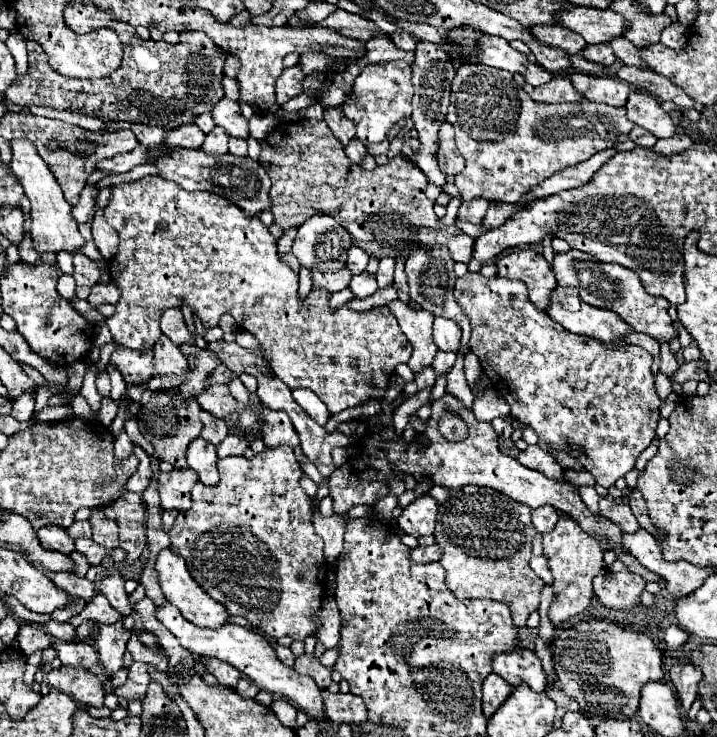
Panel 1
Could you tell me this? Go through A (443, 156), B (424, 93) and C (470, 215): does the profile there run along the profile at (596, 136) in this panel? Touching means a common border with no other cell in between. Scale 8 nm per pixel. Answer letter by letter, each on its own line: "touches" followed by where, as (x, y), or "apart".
A: touches (457, 147)
B: touches (449, 96)
C: touches (478, 197)

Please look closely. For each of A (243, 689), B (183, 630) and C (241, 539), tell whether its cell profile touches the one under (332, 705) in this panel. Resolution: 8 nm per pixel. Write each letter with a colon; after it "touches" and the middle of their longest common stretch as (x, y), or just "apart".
A: apart
B: touches (323, 708)
C: apart

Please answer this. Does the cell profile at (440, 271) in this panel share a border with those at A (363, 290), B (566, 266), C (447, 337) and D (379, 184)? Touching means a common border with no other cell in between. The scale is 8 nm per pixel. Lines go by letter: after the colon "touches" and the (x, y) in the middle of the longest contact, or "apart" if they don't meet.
A: apart
B: apart
C: touches (450, 319)
D: touches (432, 246)

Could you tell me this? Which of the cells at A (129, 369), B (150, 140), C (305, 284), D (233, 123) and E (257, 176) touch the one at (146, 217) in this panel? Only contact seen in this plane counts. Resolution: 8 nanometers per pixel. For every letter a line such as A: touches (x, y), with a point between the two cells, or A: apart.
A: touches (133, 349)
B: apart
C: touches (298, 289)
D: apart
E: touches (209, 191)

